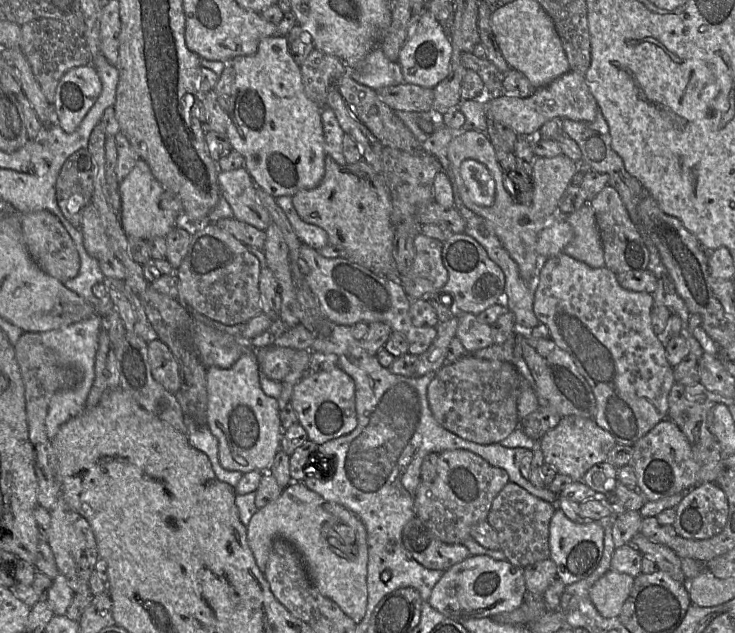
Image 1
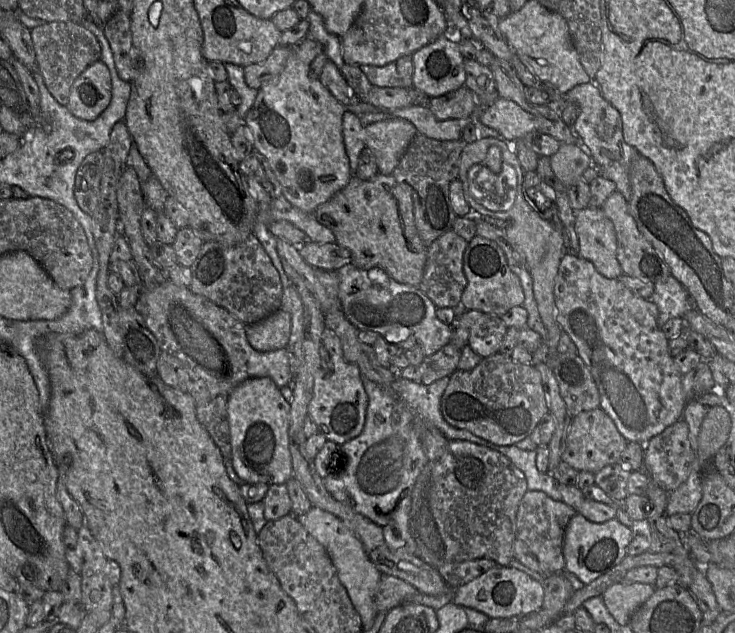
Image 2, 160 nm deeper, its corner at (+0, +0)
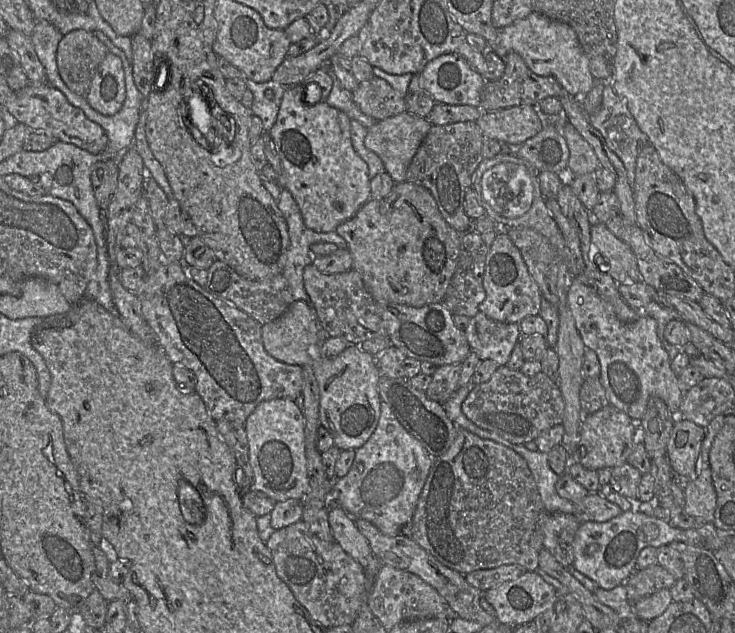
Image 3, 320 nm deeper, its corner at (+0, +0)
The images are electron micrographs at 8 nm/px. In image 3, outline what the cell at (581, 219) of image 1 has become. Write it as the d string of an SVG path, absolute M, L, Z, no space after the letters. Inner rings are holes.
M593 221L591 242L595 252L607 262L607 273L618 284L641 281L637 259L631 247L616 237L605 224Z

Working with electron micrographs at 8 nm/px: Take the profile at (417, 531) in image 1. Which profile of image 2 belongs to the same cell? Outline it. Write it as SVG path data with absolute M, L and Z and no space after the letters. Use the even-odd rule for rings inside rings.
M475 559L458 563L448 563L438 567L438 572L450 589L469 583L489 569L498 565L490 559Z

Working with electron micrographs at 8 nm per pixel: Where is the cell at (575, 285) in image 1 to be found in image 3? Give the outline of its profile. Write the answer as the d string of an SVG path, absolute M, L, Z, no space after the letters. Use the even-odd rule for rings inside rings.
M575 277L569 281L567 305L584 345L598 356L599 380L605 389L609 405L639 422L646 412L648 400L659 397L672 414L679 414L684 392L671 369L669 354L657 335L657 322L654 318L640 312L633 322L620 321L611 305L593 286Z

